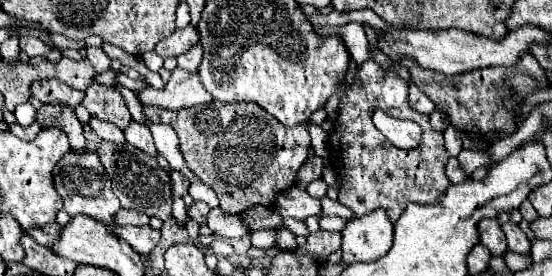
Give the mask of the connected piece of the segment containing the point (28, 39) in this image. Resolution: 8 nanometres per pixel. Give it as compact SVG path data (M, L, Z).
M21 36L19 38L19 46L25 54L29 54L31 58L35 56L45 56L47 52L51 52L53 48L49 44L45 44L41 38L35 38L35 36Z

